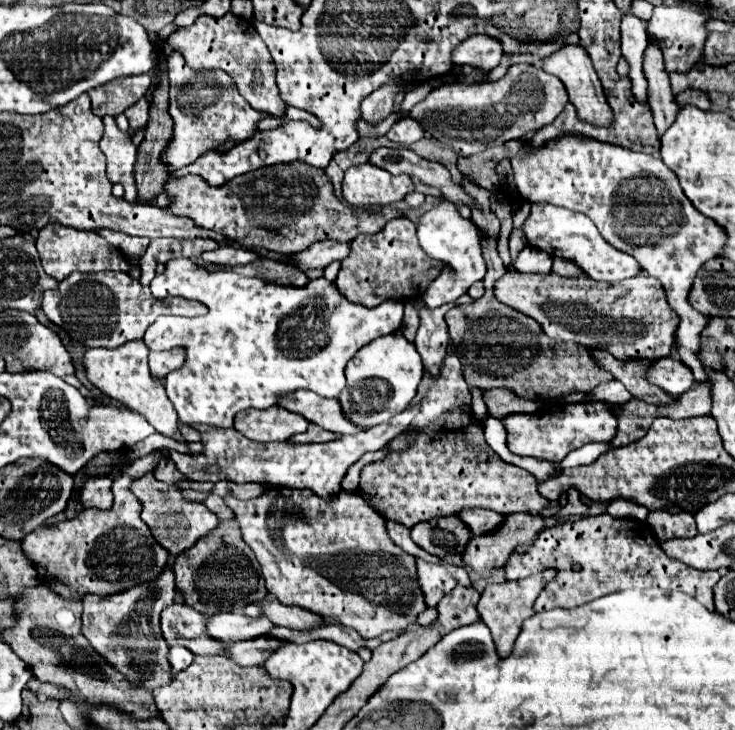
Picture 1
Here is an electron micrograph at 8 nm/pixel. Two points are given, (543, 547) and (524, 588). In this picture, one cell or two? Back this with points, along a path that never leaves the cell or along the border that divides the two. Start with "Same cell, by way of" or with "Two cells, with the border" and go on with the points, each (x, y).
Two cells, with the border (507, 580), (516, 581), (544, 570), (556, 570), (556, 576), (545, 585), (539, 598), (533, 605), (533, 609), (536, 612)

